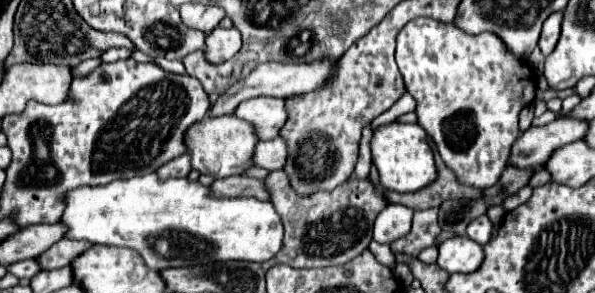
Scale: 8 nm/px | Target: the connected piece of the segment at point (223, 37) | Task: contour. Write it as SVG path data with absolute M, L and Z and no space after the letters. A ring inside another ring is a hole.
M216 28L214 32L210 32L206 36L206 48L204 48L204 56L212 66L218 66L226 60L230 60L242 46L240 34L234 28Z

